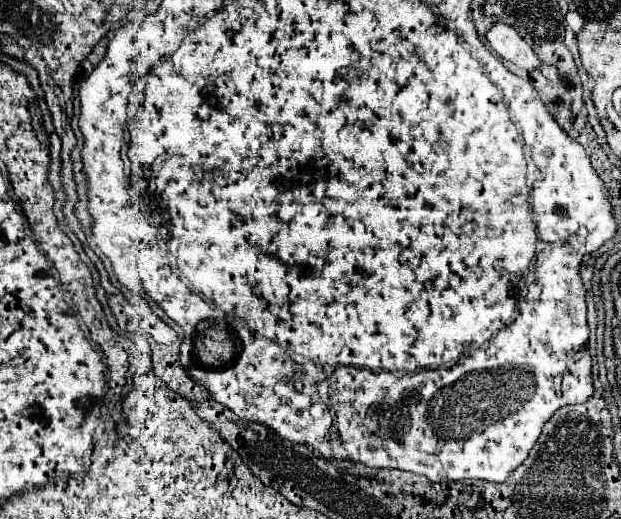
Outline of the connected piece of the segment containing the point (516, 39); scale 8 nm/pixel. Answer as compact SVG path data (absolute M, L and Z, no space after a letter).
M499 21L493 23L487 29L487 41L489 41L493 53L503 57L505 61L511 61L521 69L541 69L543 75L551 81L559 79L557 69L541 65L541 61L535 57L533 49L523 41L523 37L513 27L499 23Z

